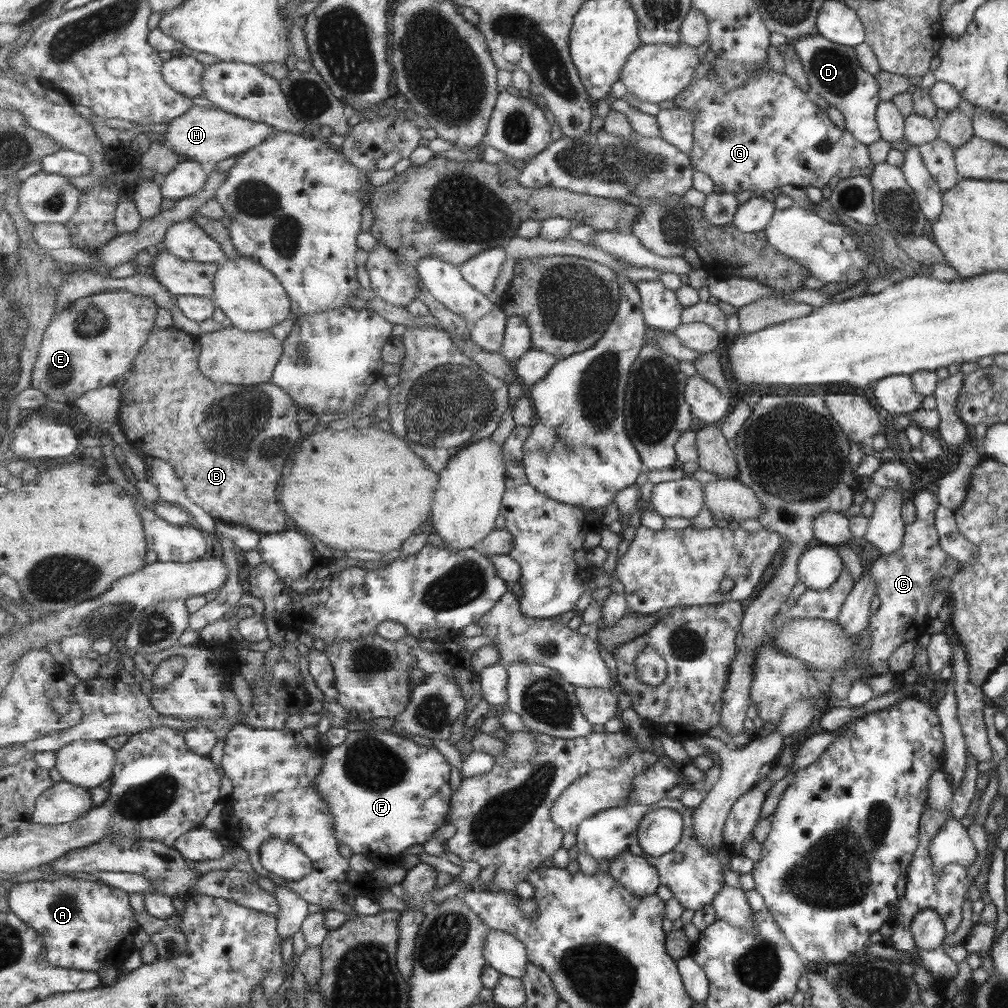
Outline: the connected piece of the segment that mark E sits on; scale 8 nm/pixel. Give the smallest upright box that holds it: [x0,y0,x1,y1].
[33,289,159,404]

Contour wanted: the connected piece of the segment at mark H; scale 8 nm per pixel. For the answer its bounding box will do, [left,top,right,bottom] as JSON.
[164,107,275,166]

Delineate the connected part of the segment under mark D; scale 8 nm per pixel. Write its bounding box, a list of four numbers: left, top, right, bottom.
[789,34,881,146]

